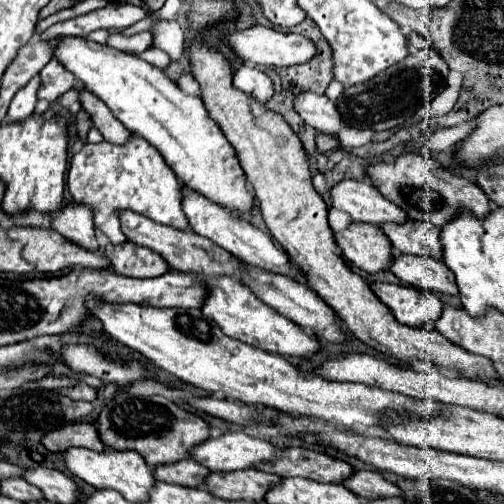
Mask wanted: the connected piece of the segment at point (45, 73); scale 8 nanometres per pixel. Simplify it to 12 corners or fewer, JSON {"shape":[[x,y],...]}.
{"shape":[[53,59],[39,71],[37,97],[55,101],[75,77]]}

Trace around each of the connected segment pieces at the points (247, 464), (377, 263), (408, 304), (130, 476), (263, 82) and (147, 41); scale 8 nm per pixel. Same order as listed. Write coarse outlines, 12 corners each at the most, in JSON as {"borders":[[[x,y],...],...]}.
{"borders":[[[237,431],[197,445],[209,471],[271,461],[275,447]],[[351,223],[335,233],[343,257],[367,273],[395,259],[375,225]],[[391,283],[371,289],[403,325],[431,327],[435,293]],[[75,447],[65,465],[95,489],[145,503],[157,483],[137,451]],[[249,65],[233,71],[233,87],[261,103],[273,95],[271,79]],[[151,33],[111,35],[109,47],[143,53],[153,45]]]}

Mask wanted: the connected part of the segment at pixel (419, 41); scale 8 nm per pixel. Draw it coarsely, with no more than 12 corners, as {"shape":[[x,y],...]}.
{"shape":[[417,31],[409,33],[409,45],[413,51],[429,47],[425,35]]}

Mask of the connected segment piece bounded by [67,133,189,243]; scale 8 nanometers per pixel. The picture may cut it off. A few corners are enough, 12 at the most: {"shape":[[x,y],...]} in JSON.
{"shape":[[85,143],[67,187],[111,243],[117,209],[187,229],[181,183],[151,143]]}

